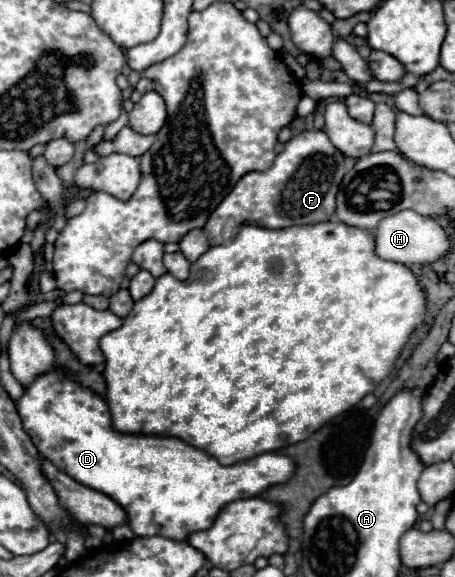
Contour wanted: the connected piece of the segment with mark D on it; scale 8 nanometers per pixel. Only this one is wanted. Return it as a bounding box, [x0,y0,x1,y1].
[18,362,296,542]

